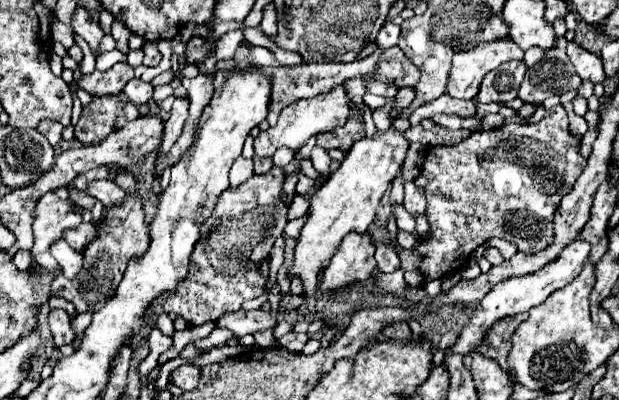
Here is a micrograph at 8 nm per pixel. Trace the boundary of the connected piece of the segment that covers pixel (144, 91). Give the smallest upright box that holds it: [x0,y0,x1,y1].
[124,79,152,105]

